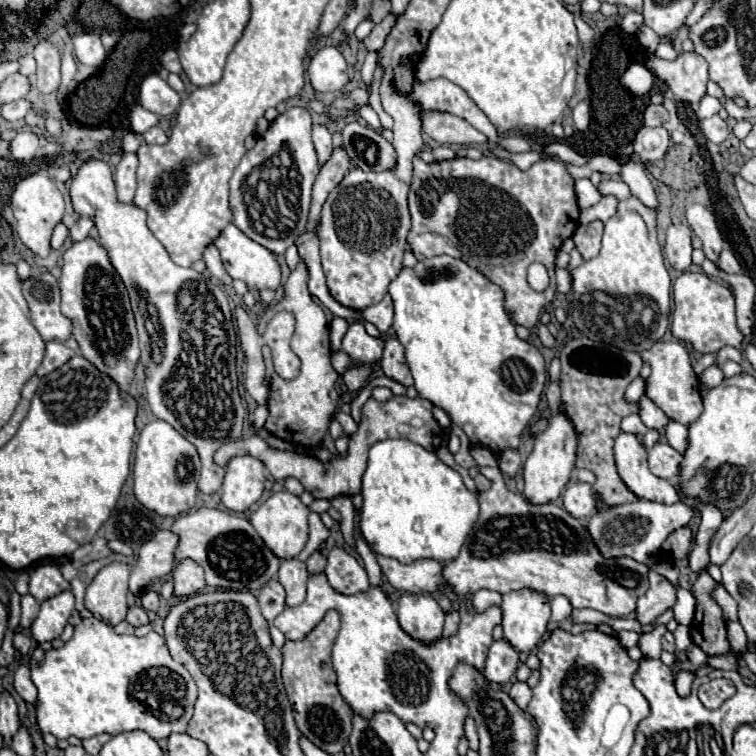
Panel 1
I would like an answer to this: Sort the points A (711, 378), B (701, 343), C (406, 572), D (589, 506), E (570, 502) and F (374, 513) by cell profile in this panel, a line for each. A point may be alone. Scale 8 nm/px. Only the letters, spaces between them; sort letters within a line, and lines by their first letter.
A
B
C
D E
F

